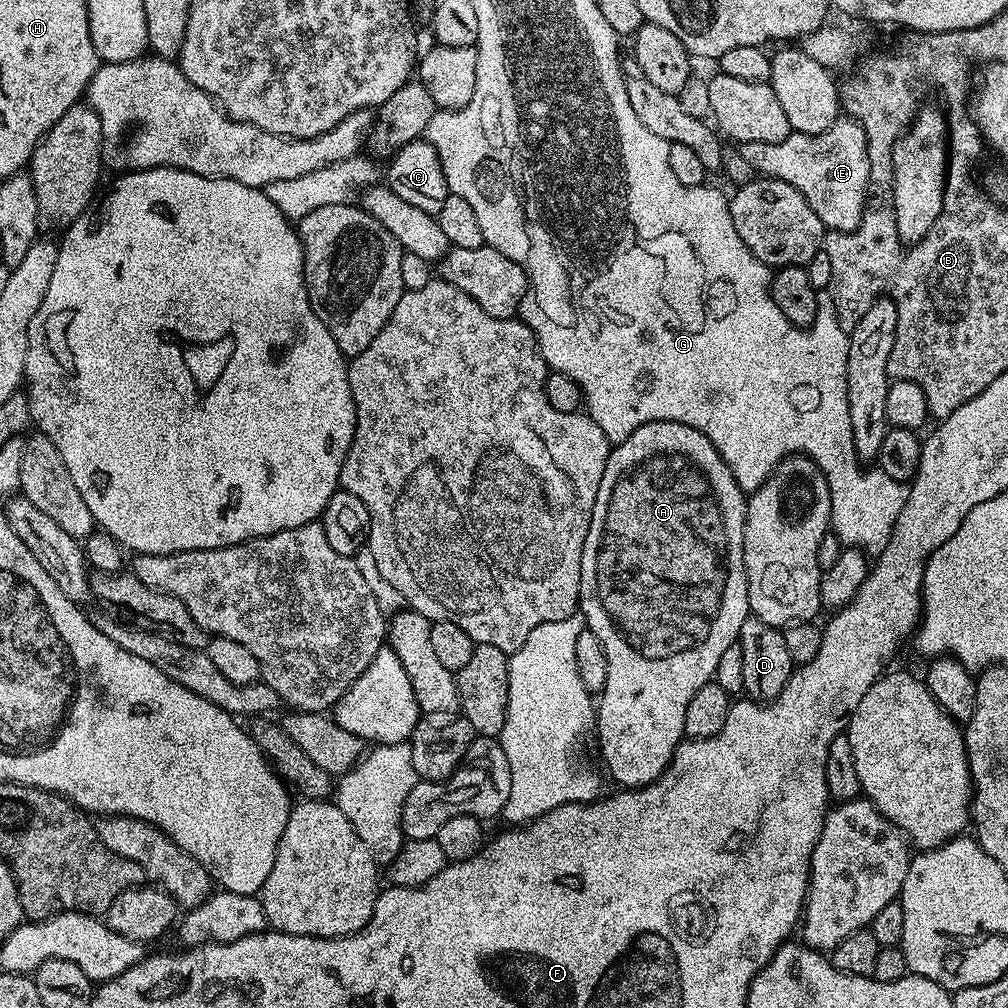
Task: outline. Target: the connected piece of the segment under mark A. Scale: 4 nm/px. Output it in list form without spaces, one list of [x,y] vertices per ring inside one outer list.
[[[646,422],[642,426],[638,426],[638,430],[634,430],[634,434],[630,434],[630,438],[626,438],[626,442],[615,445],[608,453],[606,470],[602,470],[602,482],[598,486],[598,498],[594,498],[594,510],[590,518],[590,530],[586,534],[586,542],[582,550],[582,562],[580,563],[580,606],[578,612],[584,618],[587,631],[593,632],[598,638],[598,642],[602,642],[602,650],[606,650],[606,686],[598,693],[598,707],[594,712],[594,732],[600,735],[600,756],[604,759],[604,764],[608,767],[609,774],[620,783],[617,785],[621,789],[645,788],[647,784],[653,784],[668,769],[668,765],[672,762],[674,750],[680,745],[681,740],[685,739],[684,723],[686,722],[686,706],[690,706],[690,698],[694,698],[694,694],[698,694],[698,690],[702,690],[702,686],[710,683],[718,670],[718,662],[721,660],[721,655],[725,653],[726,649],[732,643],[740,639],[742,622],[746,622],[746,618],[750,614],[748,606],[748,583],[746,582],[746,570],[744,569],[744,527],[746,526],[747,509],[746,494],[738,486],[738,482],[734,478],[730,466],[726,466],[726,462],[720,457],[718,450],[714,450],[714,442],[710,442],[710,438],[706,438],[706,434],[702,434],[690,426],[679,424],[678,422]]]

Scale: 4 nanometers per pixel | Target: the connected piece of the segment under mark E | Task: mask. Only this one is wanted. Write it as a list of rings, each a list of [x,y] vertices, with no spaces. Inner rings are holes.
[[[837,118],[822,134],[802,134],[791,132],[782,142],[746,142],[739,145],[739,149],[746,162],[750,162],[752,169],[760,176],[772,176],[782,182],[790,182],[806,202],[810,202],[810,210],[818,214],[825,229],[833,232],[853,232],[860,224],[860,219],[866,211],[864,199],[868,196],[868,179],[874,176],[870,154],[868,153],[868,139],[866,130],[856,120],[851,118]]]

